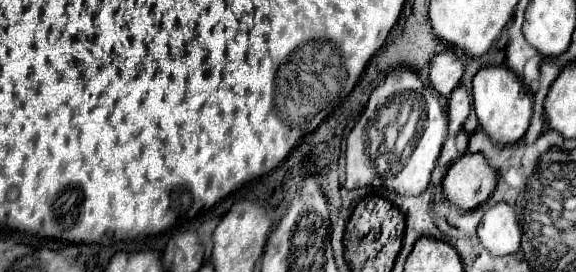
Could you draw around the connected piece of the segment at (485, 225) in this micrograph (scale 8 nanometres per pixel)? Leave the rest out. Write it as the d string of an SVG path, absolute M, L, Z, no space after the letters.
M507 203L493 205L483 215L477 227L477 237L491 255L517 253L521 241L521 227L515 209Z

